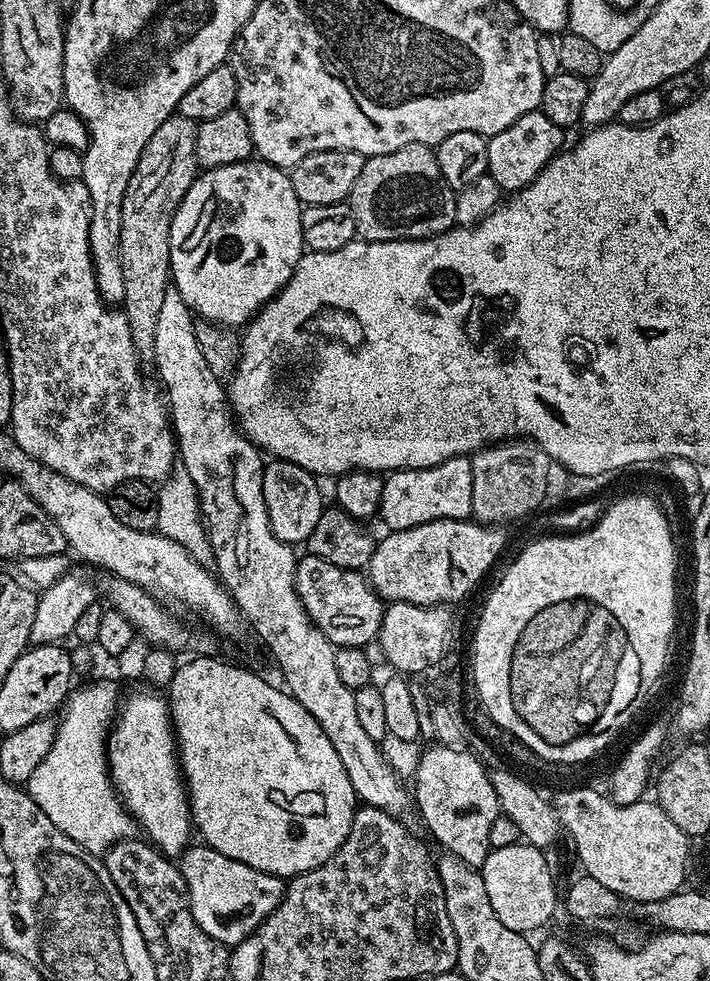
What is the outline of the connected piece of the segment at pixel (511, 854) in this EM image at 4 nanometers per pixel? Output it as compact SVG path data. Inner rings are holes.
M527 842L491 849L480 869L494 914L504 926L524 935L542 927L556 910L556 884L545 851Z

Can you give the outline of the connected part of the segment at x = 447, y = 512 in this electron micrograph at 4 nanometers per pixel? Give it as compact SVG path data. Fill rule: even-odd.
M467 455L451 456L433 468L401 468L398 472L387 473L383 477L379 519L384 519L385 529L388 532L410 530L414 526L422 526L426 522L435 520L466 520L472 516L470 502L470 486L473 484L472 461Z

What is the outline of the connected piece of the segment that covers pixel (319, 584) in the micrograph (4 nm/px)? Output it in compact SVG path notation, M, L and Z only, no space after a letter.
M304 554L296 561L296 589L306 614L337 648L363 648L380 635L386 607L363 571L334 566L322 558Z

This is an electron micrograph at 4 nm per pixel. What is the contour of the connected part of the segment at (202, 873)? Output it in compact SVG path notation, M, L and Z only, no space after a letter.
M203 842L195 844L185 848L178 857L194 922L198 922L198 926L220 944L238 945L276 909L284 896L285 881L274 874L254 870L254 866L234 862Z

